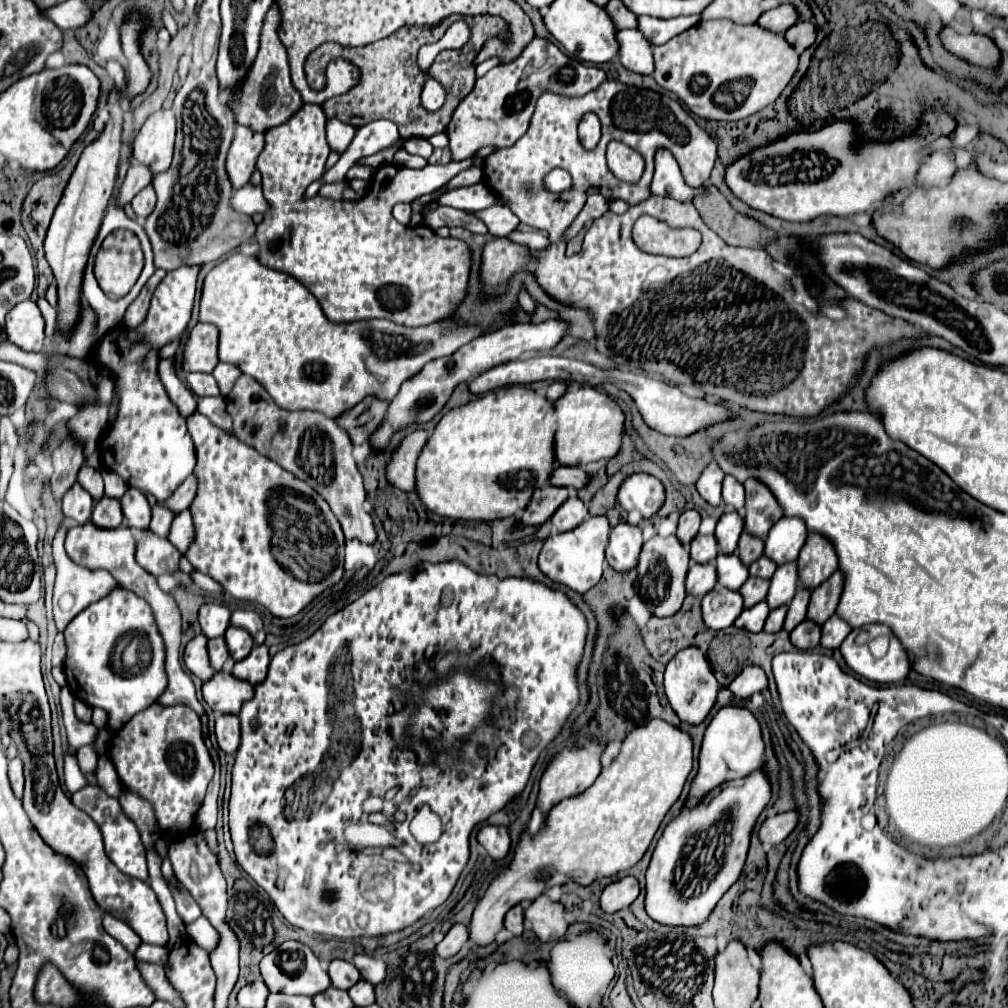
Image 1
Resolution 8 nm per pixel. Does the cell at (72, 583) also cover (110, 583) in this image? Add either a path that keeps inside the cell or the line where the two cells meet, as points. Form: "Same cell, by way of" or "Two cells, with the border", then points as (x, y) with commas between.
Same cell, by way of (91, 583)

